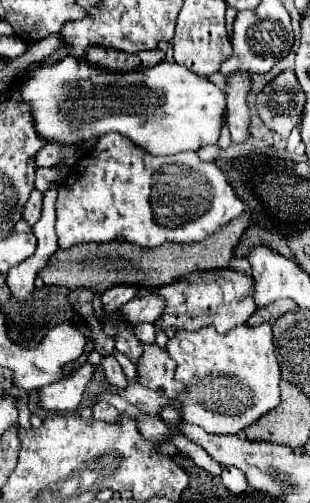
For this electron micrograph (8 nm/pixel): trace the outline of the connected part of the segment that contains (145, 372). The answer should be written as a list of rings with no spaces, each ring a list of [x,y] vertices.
[[[156,343],[144,345],[144,353],[136,361],[136,369],[138,383],[162,393],[164,397],[176,397],[184,391],[184,385],[174,379],[176,363],[170,359],[168,351]]]

